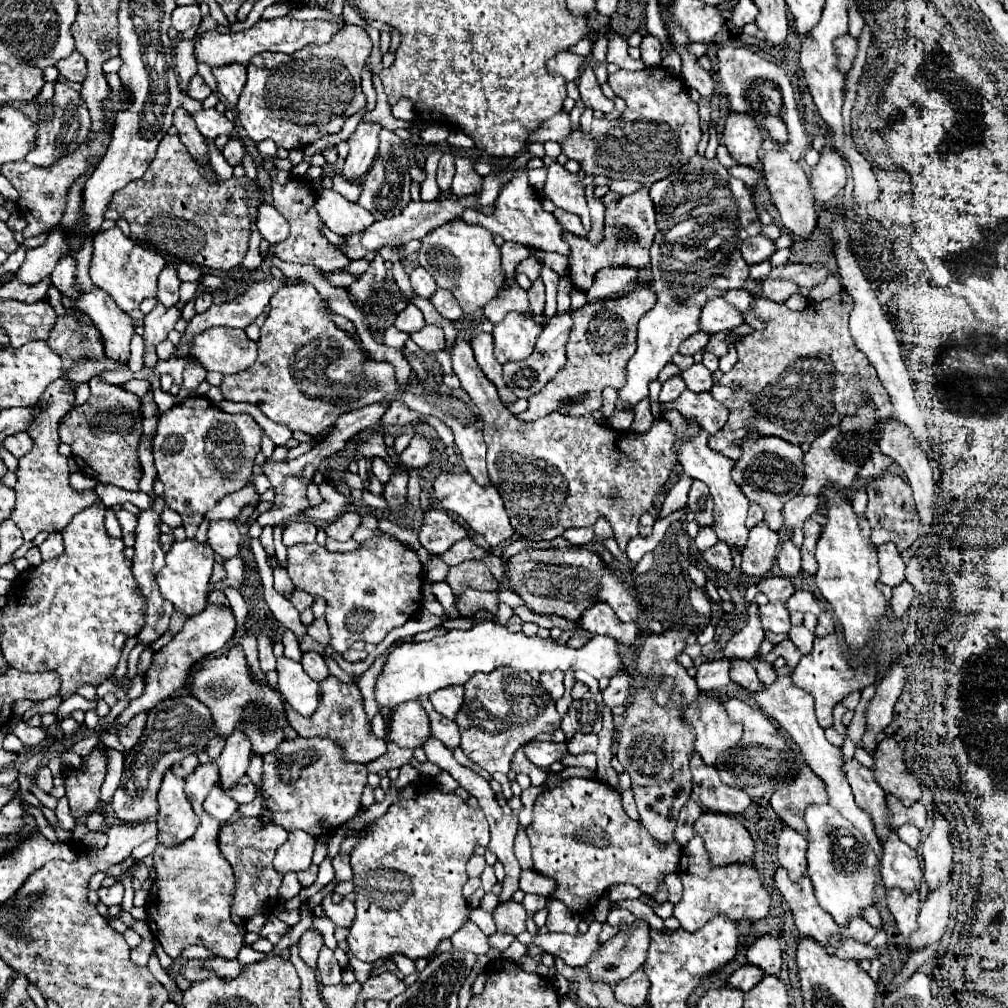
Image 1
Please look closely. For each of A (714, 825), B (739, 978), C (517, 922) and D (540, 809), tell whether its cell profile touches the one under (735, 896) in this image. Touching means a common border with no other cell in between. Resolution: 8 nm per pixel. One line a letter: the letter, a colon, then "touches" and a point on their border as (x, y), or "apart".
A: touches (708, 856)
B: apart
C: apart
D: touches (678, 860)

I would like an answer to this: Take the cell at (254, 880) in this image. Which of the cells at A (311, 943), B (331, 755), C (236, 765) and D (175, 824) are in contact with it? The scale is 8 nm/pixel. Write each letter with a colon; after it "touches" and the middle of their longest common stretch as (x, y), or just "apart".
A: apart
B: touches (281, 826)
C: apart
D: apart

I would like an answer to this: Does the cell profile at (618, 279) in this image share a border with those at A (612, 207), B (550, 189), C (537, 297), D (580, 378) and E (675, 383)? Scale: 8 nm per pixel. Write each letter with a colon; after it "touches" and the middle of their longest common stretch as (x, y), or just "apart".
A: touches (609, 267)
B: apart
C: apart
D: touches (607, 297)
E: apart

